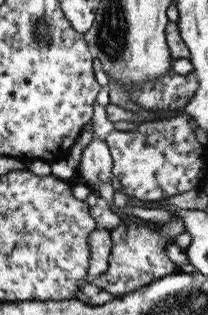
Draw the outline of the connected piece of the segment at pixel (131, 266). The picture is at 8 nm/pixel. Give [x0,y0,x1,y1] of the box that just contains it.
[91,212,185,298]

